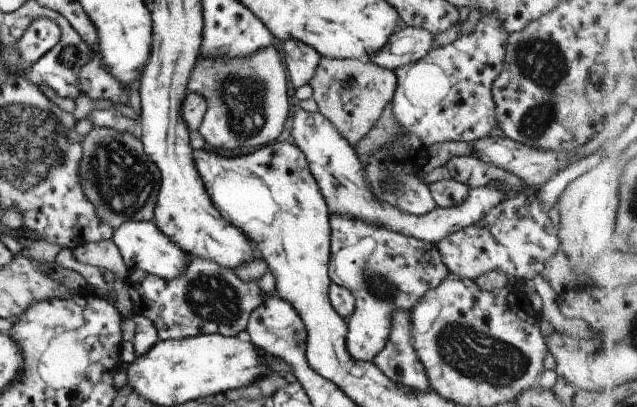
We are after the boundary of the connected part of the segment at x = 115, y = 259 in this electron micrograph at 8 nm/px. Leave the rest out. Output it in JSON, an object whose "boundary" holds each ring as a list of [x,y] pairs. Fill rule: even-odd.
{"boundary":[[[112,240],[80,243],[70,252],[73,259],[80,264],[96,268],[103,267],[103,269],[111,271],[114,277],[120,280],[127,277],[128,269]]]}

